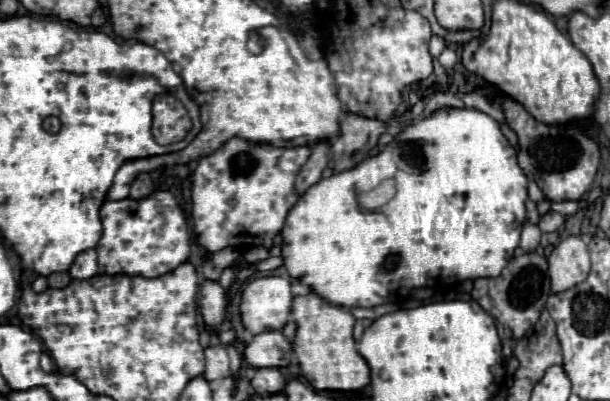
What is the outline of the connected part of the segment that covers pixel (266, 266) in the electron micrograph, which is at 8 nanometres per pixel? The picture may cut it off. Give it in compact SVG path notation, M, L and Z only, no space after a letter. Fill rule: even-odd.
M266 258L266 260L260 260L260 262L256 262L256 264L252 264L250 268L252 270L262 270L262 272L270 272L270 270L276 270L276 268L280 268L282 266L282 258Z

